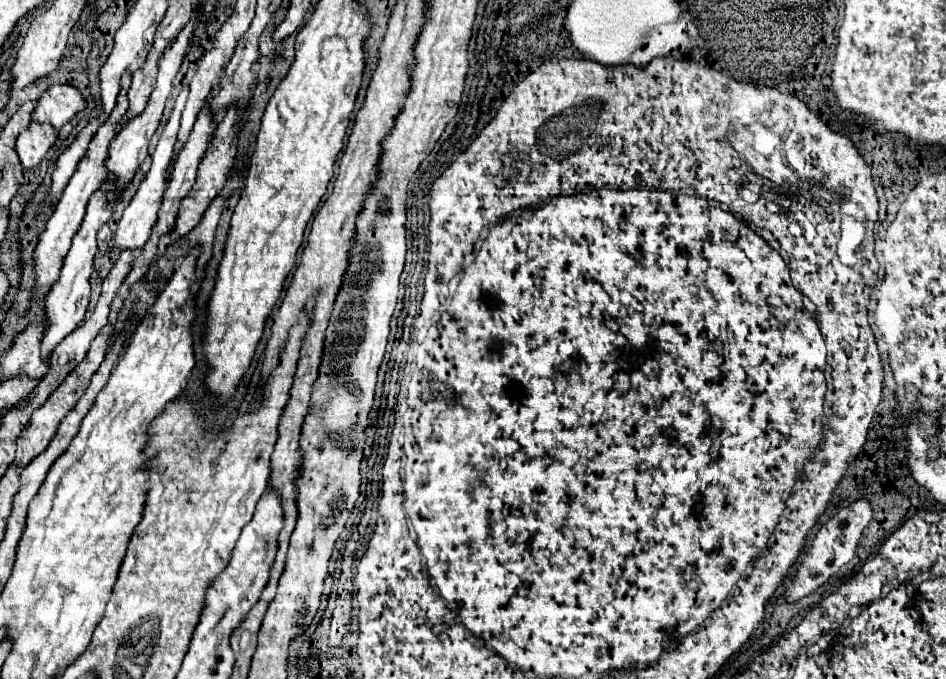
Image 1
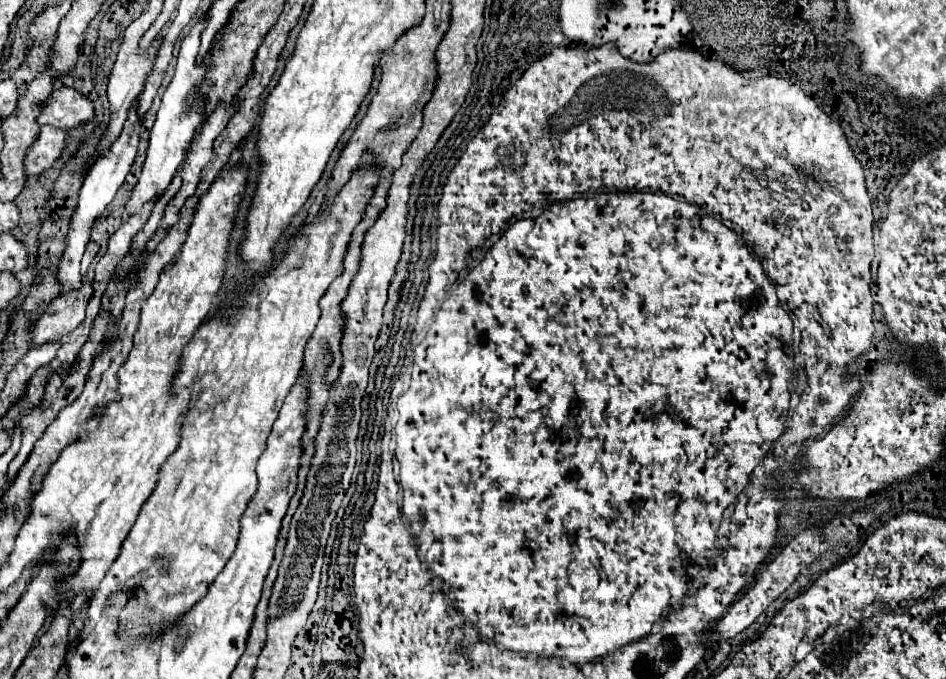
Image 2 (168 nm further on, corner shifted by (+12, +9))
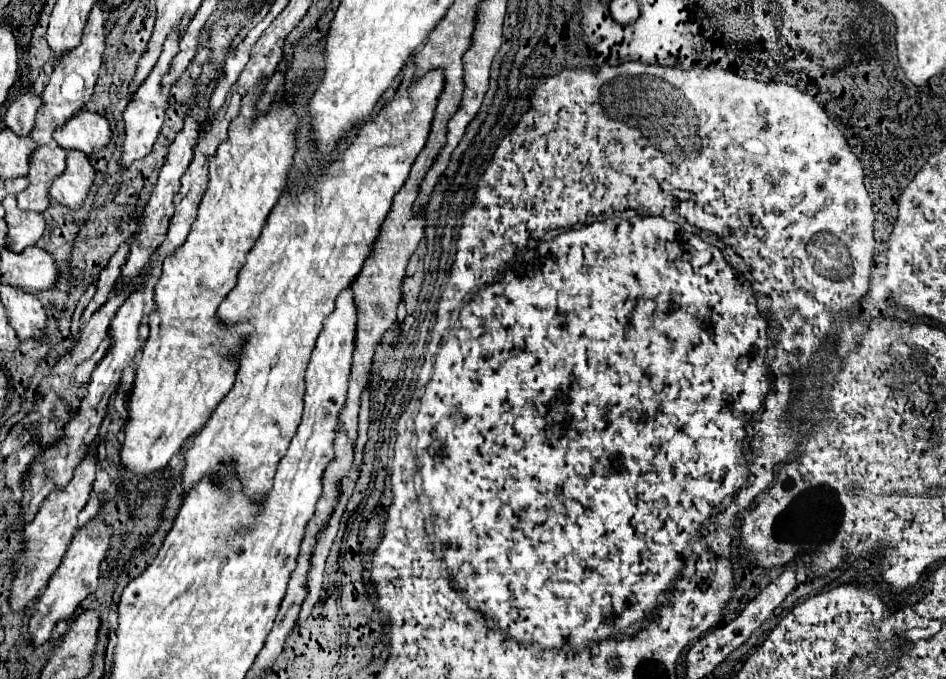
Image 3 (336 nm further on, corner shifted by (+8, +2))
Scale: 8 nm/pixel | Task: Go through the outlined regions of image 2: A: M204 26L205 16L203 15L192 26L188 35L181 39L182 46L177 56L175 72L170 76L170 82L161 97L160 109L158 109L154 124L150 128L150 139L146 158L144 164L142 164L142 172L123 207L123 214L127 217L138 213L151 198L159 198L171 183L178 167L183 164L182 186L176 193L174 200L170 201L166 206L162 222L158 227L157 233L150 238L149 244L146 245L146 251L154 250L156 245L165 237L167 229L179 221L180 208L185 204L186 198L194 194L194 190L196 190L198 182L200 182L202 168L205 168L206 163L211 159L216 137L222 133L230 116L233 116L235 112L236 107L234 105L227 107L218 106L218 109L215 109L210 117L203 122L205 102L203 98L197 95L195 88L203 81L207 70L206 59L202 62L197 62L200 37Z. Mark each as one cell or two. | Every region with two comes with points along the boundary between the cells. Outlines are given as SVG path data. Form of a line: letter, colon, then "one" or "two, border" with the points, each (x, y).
A: two, border (203, 122), (190, 141), (183, 163)

